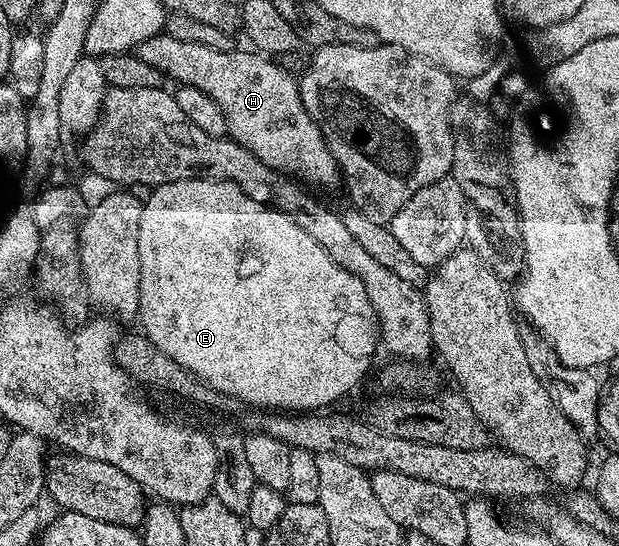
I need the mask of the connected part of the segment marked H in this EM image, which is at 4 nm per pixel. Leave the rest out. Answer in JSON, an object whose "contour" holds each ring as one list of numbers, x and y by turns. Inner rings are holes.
{"contour":[[161,32,142,43,138,53,142,60,146,60,146,64,158,68,158,72,164,75,165,79,172,81,173,78,173,83,193,86,206,92,206,96,210,96,210,100,214,100,214,104,222,108,222,116,226,116,227,137,242,144,255,158,262,160,262,164,289,175,309,187,339,187,342,182,340,169,326,144,324,131,318,128,318,124,302,104,299,81,295,77,291,78,276,63,279,61,248,50,243,48,215,50,206,48,206,44,186,44,182,40,174,40,174,36]]}

